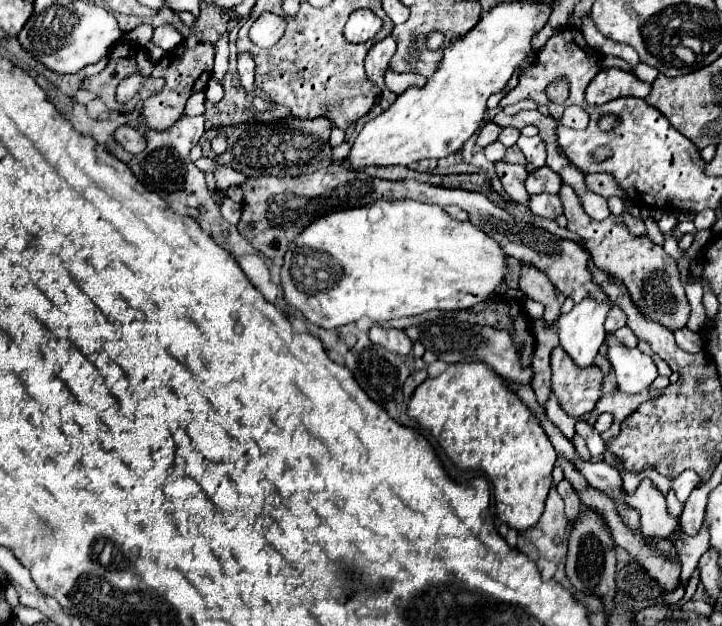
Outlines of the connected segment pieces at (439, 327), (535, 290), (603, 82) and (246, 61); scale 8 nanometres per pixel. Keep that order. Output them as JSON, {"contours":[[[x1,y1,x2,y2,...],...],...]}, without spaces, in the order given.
{"contours":[[[427,321,415,327,405,329,405,333,411,337,411,341,421,341,425,349,433,351,441,361,445,363,461,363,461,361,485,361,491,365,497,373,501,373,505,379,519,383,519,385,531,385,533,383,533,369,523,367,521,353,517,353,517,345,513,345,513,337,505,333,505,329,493,329,491,325,477,325,467,321]],[[523,265,519,289,525,293,527,299,533,299,533,301,539,301,545,305,545,313,541,317,545,327,551,327,559,319,561,305,555,297,555,287,545,273,541,273,539,269,535,269,531,265]],[[603,69,597,73,597,77,587,85,585,101,587,105,603,105,615,97,647,97,651,93,651,85,633,77,633,73,627,73,623,69]],[[239,55,239,79,241,79,241,85,247,93,253,93,255,91,255,85,253,85,253,73,255,73,255,63,251,59,251,55]]]}

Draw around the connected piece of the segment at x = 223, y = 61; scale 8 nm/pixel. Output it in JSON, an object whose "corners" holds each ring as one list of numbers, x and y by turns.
{"corners":[[229,31,221,33,219,39,215,41,215,67,213,67,213,77,217,81,223,79,227,71,227,57,229,57]]}

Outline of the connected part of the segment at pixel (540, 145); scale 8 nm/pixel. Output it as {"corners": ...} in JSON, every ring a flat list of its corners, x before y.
{"corners":[[521,135,517,145,519,145,519,149,523,151,523,155,527,157,529,163,533,163,535,167,543,167,545,165,545,157,547,157,545,149,547,147,545,147,545,141,540,136,526,137]]}

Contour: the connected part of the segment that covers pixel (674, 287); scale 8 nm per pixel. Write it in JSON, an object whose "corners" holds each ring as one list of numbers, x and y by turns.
{"corners":[[561,185,559,191,561,203,563,203,563,213,567,217,567,229,577,233,581,239,585,239,587,243,587,251,593,257,593,263,613,275,619,277,625,287,629,289,631,299,635,301,635,305,639,307,639,311,647,317,653,319,661,325,665,325,669,331,677,331,681,327,685,327,687,319,689,319,689,301,685,297,685,291,681,287,679,281,679,269,673,257,669,257,661,245,653,243,649,237,633,237,627,227,623,225,621,216,611,214,605,220,596,221,591,219,581,201,577,199,577,193,571,185]]}

